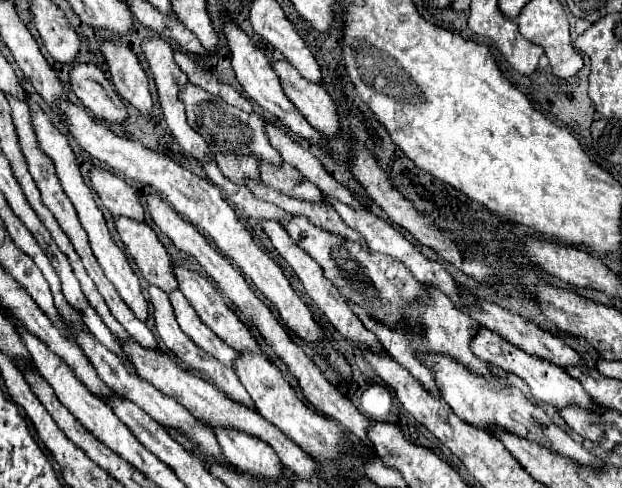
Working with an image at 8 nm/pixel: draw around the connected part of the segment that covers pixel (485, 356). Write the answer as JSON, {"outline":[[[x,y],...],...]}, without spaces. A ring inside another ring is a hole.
{"outline":[[[483,325],[479,327],[477,335],[471,341],[471,351],[485,361],[491,367],[499,367],[507,373],[515,373],[517,377],[521,377],[529,387],[531,393],[537,401],[541,403],[549,403],[555,409],[563,409],[567,405],[579,405],[583,409],[597,409],[591,401],[591,397],[585,393],[585,389],[581,387],[581,383],[573,377],[569,377],[563,369],[557,369],[557,365],[549,365],[549,361],[539,361],[537,357],[529,357],[529,353],[523,353],[521,349],[515,349],[515,345],[511,345],[509,341],[505,341],[503,337],[499,337],[497,333],[491,333],[489,329],[485,329]]]}

